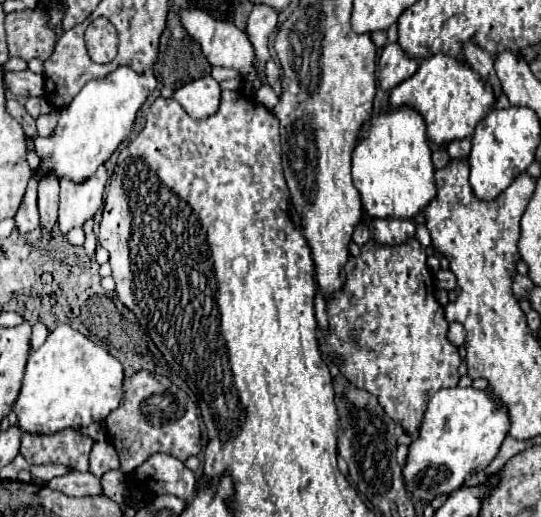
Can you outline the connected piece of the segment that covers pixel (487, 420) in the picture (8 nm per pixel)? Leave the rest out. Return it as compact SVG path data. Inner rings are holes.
M474 387L440 389L428 401L428 409L422 419L420 435L410 445L408 461L404 467L406 489L424 501L432 501L436 495L452 493L474 471L482 471L496 457L504 437L510 429L510 415L496 399L486 391Z

